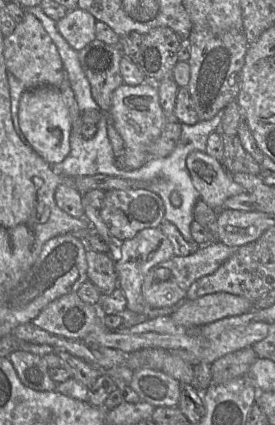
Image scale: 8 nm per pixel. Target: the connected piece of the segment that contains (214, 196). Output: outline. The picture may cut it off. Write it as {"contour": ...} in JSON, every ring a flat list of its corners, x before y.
{"contour":[[192,151,186,158,186,167,200,199,216,211,223,209,227,198,244,192,220,161,206,152]]}

